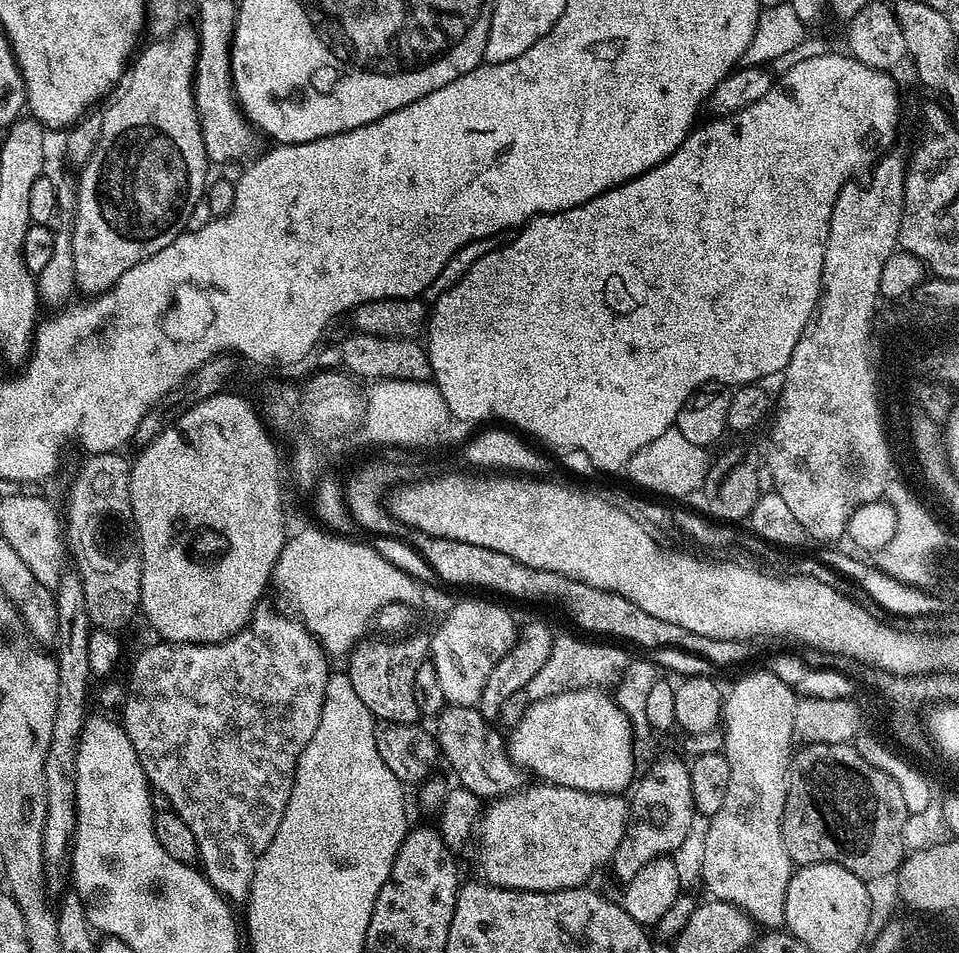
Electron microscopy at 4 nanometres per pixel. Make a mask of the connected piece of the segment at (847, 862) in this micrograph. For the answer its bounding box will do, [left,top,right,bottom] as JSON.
[780,743,909,882]

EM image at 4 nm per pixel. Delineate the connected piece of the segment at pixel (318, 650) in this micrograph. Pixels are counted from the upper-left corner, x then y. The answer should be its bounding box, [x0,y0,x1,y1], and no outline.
[122,607,330,905]

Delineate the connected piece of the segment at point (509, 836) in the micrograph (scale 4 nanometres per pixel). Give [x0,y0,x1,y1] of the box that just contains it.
[476,782,630,892]

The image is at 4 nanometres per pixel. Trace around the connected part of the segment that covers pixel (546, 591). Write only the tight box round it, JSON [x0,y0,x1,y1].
[412,532,686,650]

